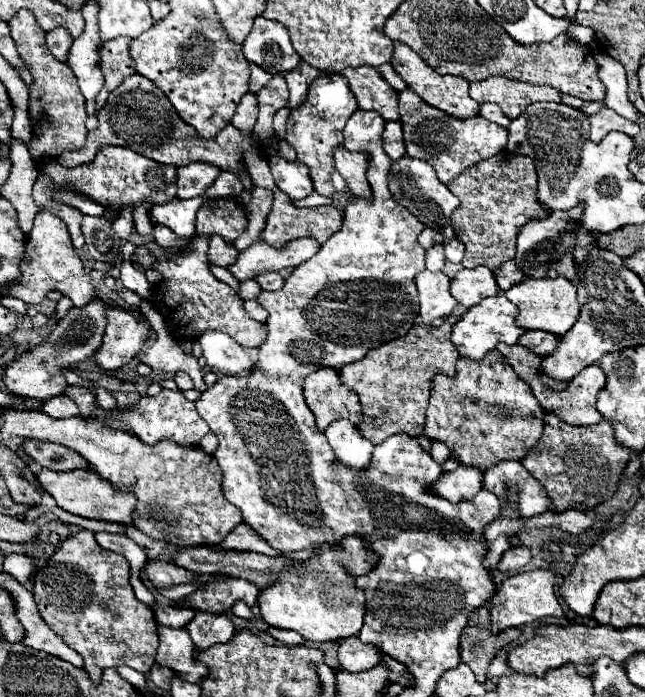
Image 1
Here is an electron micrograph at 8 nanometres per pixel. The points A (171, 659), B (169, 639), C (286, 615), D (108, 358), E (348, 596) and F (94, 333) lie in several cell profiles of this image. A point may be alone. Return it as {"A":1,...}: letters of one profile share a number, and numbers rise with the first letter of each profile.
{"A":1,"B":1,"C":2,"D":3,"E":2,"F":4}

